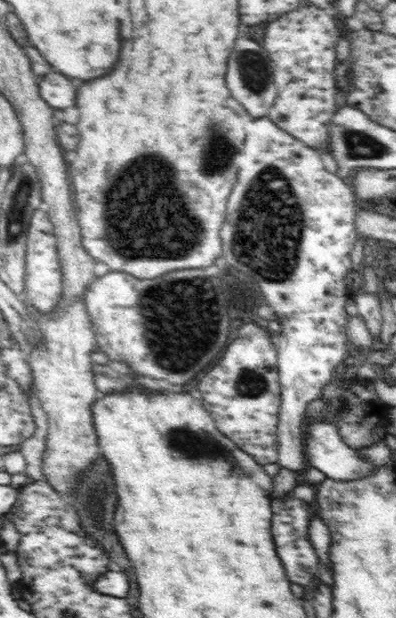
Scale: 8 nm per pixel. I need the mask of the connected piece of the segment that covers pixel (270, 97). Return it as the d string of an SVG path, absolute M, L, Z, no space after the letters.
M241 34L235 40L234 48L228 58L227 86L231 90L231 95L245 111L249 112L253 118L264 118L269 113L275 98L277 98L277 87L273 82L273 68L267 50L261 44L246 39Z

